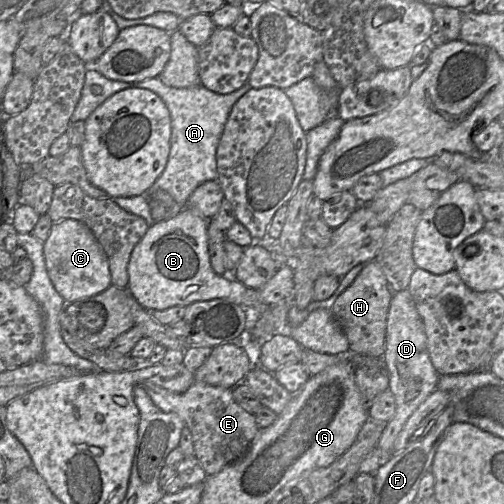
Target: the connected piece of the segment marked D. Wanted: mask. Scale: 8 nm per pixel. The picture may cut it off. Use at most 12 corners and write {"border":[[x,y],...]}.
{"border":[[408,289],[392,296],[382,359],[396,411],[385,459],[440,378]]}

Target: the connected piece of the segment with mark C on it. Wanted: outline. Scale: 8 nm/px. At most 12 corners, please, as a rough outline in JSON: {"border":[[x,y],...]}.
{"border":[[80,221],[53,223],[43,252],[66,303],[112,284],[106,254]]}

